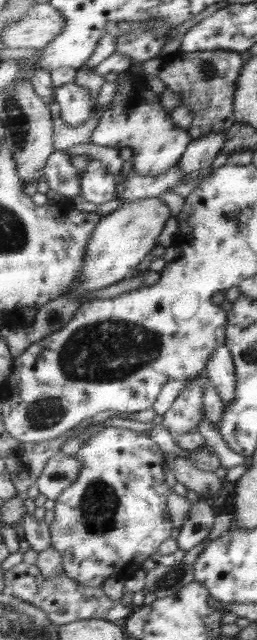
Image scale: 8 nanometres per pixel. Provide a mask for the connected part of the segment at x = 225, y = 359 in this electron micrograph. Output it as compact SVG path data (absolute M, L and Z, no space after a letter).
M224 345L220 346L208 360L207 368L204 370L212 381L212 386L218 389L218 395L222 399L223 406L235 400L237 375L235 374L234 355Z

